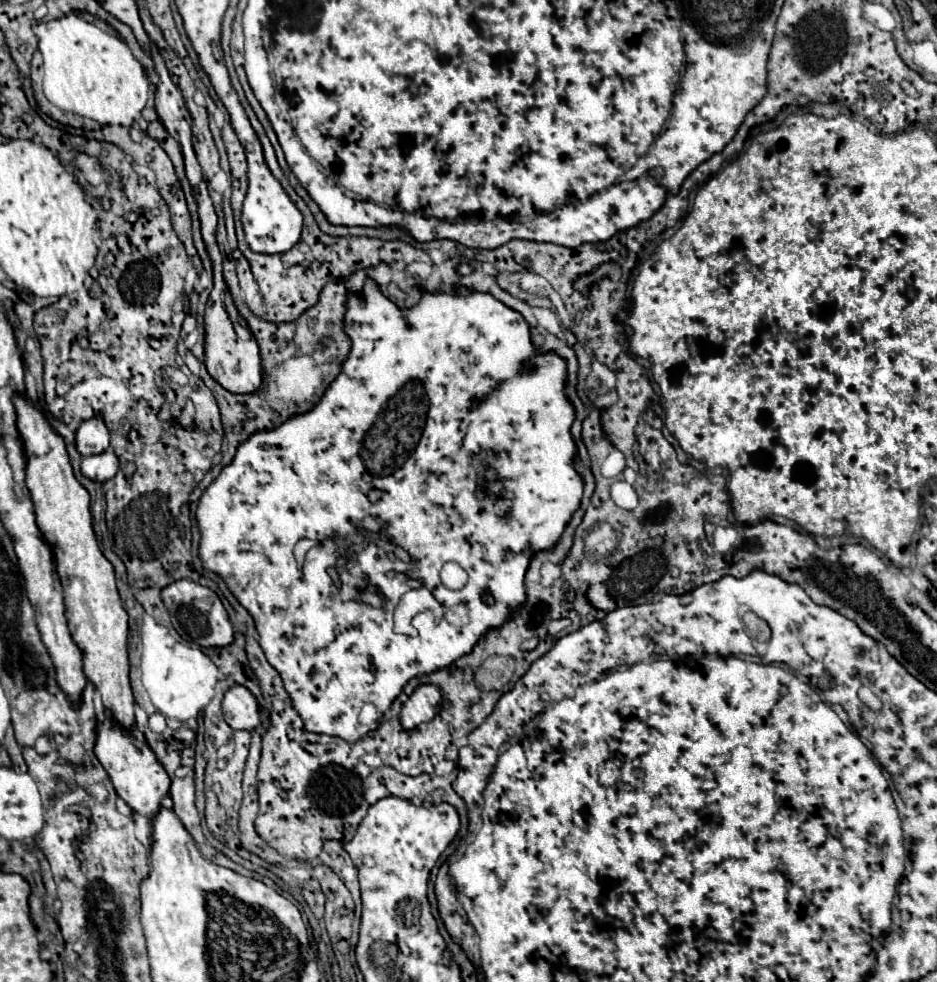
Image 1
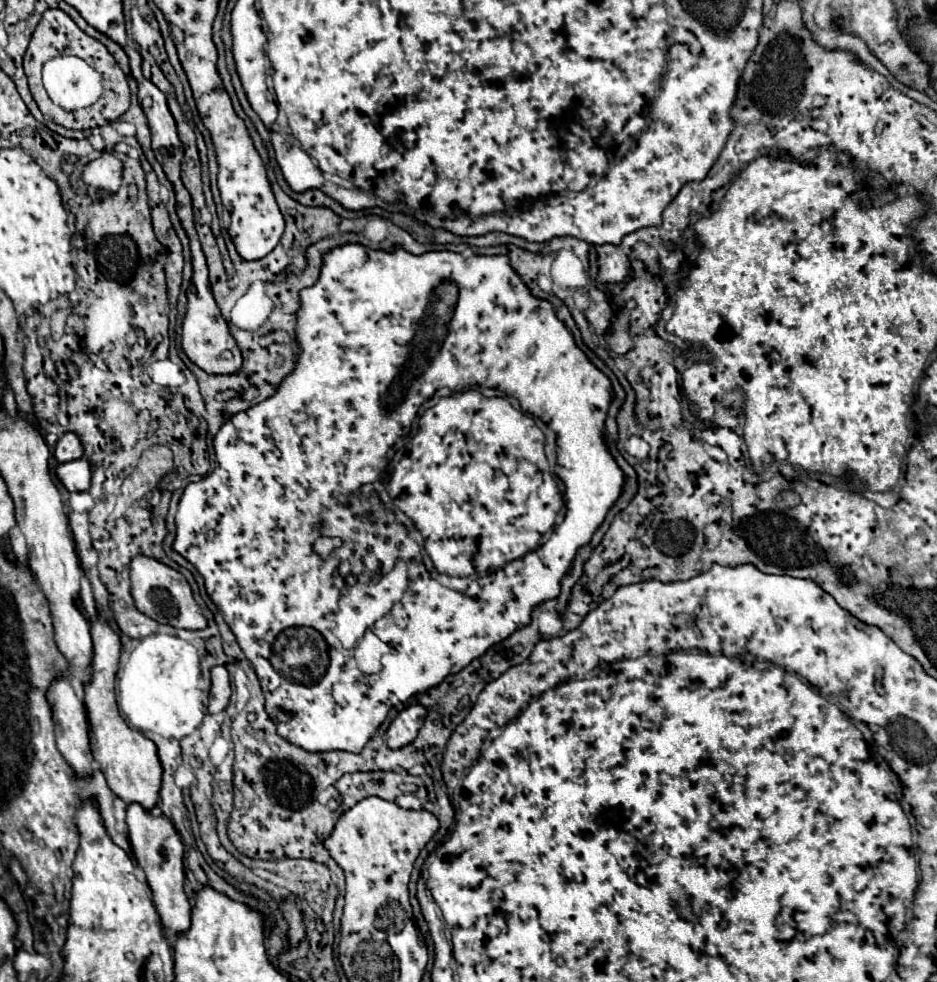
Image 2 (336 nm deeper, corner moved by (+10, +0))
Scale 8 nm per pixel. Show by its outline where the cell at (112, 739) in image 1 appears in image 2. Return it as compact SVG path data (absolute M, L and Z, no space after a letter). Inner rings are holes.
M137 803L127 807L127 825L133 855L137 863L143 867L147 883L153 891L153 905L159 913L165 937L175 939L177 935L185 933L191 927L191 905L185 895L185 869L183 869L185 847L181 843L181 837L177 835L173 823L165 815L153 817Z

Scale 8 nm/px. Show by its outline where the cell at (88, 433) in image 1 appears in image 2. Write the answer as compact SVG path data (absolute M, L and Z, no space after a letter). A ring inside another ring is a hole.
M65 433L59 437L57 445L55 445L55 459L59 463L67 463L67 461L75 461L75 459L81 459L83 457L83 447L81 447L81 441L75 433Z

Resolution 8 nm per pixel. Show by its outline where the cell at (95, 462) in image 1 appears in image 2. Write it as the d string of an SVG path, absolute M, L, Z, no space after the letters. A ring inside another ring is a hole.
M87 459L61 463L55 473L67 491L87 491L91 485L91 467Z

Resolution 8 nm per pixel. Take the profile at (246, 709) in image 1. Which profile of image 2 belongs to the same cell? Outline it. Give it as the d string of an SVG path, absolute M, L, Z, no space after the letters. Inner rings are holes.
M225 667L211 669L211 695L209 695L209 713L221 713L229 705L231 687L229 687L229 673Z

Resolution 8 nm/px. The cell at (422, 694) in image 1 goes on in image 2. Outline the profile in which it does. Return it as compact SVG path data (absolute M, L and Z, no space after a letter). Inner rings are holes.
M411 705L405 711L401 711L387 729L387 745L391 749L401 749L409 745L423 727L425 717L427 709L423 705Z

